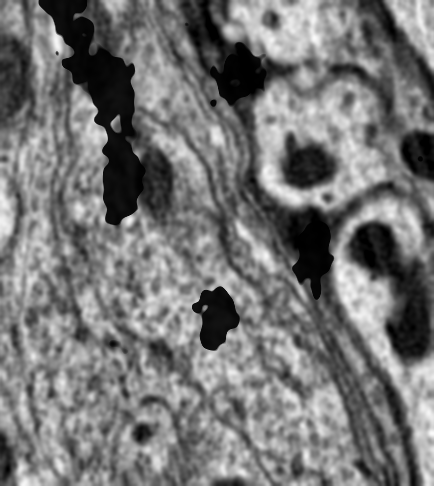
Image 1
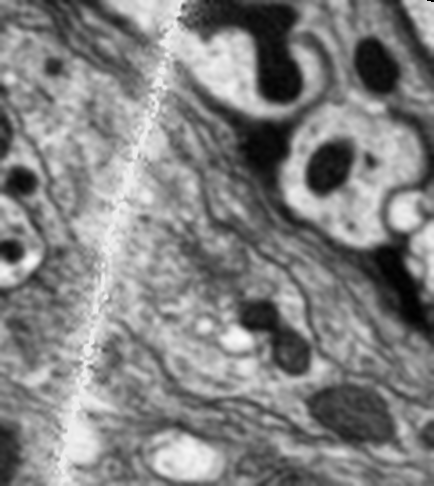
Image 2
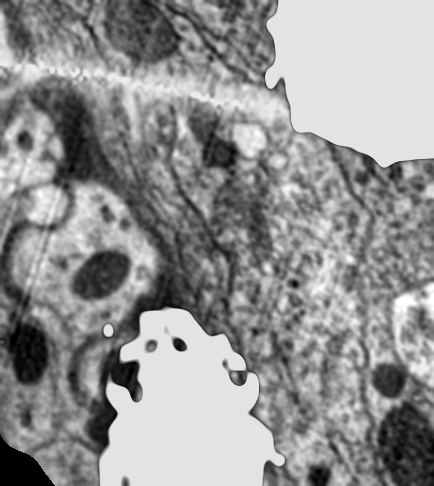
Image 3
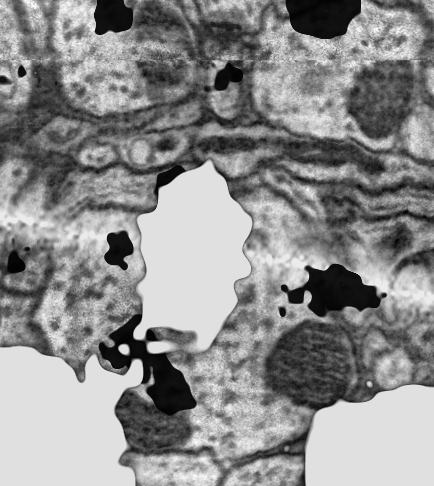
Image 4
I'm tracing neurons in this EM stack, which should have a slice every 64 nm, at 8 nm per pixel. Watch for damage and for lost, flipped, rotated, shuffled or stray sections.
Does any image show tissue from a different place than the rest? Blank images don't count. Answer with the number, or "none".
4

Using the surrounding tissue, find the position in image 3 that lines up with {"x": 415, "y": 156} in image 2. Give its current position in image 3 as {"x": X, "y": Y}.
{"x": 20, "y": 253}

